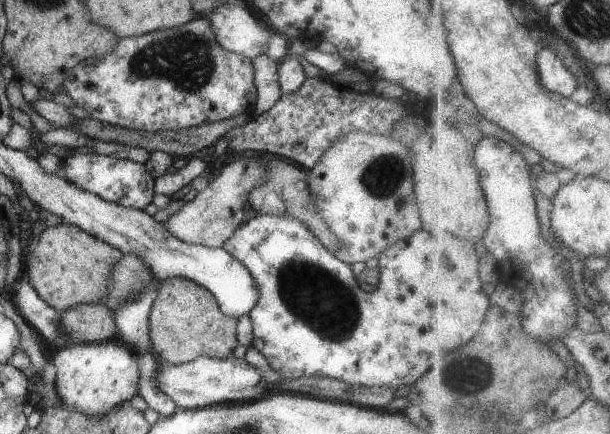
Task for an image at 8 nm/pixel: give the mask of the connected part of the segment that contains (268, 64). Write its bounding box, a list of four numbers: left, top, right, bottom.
[250,54,282,117]

